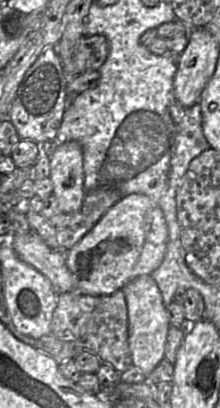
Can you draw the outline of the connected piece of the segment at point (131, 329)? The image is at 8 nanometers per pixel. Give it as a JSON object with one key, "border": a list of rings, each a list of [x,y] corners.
{"border":[[[140,275],[127,283],[122,291],[128,308],[128,342],[133,365],[146,376],[165,357],[165,344],[171,326],[169,313],[163,302],[162,293],[150,275]]]}

